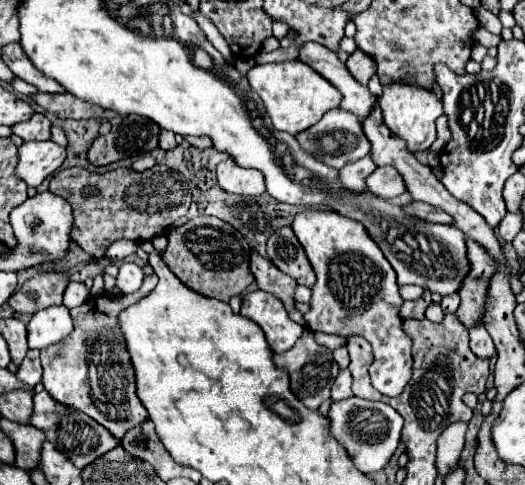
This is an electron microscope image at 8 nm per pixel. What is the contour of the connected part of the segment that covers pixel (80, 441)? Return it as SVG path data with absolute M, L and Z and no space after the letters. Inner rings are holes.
M41 391L41 393L33 395L33 403L35 403L35 409L33 409L31 423L37 429L41 429L47 435L47 441L51 441L65 457L69 457L75 467L83 469L89 463L93 463L97 457L101 457L107 451L117 447L115 437L105 427L101 427L97 421L87 417L85 413L57 403L47 391Z

